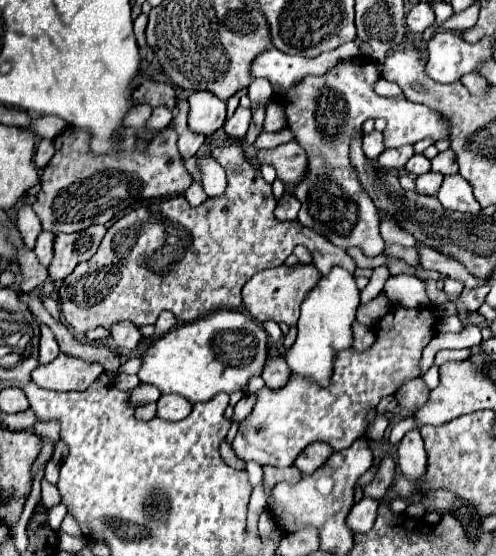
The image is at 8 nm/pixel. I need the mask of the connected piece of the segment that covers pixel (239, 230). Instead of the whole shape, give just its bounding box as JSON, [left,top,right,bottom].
[59,144,357,332]

